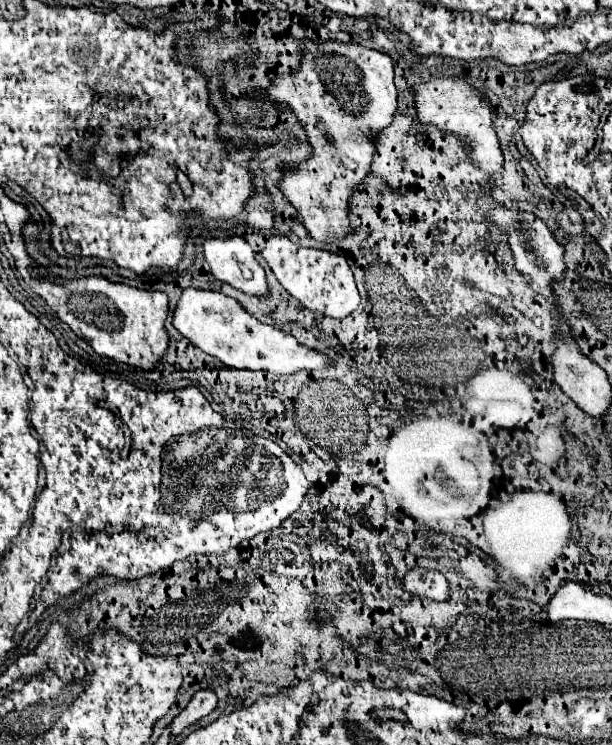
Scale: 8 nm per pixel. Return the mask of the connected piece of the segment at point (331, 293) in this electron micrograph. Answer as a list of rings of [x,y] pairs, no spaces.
[[[274,235],[266,241],[266,247],[262,251],[262,257],[274,271],[280,285],[302,305],[312,311],[320,311],[328,317],[344,319],[360,305],[360,295],[352,277],[352,271],[348,267],[346,257],[330,253],[330,251],[318,251],[318,249],[302,249],[294,245],[288,237]]]

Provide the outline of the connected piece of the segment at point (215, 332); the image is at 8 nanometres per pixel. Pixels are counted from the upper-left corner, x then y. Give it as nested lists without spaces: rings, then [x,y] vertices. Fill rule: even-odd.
[[[184,289],[172,323],[190,343],[222,361],[226,367],[286,375],[306,369],[326,369],[332,365],[332,359],[326,353],[300,345],[290,333],[260,323],[256,317],[248,315],[236,299],[218,291]]]

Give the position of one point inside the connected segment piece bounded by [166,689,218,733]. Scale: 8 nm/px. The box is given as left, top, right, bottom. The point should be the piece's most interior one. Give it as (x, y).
(204, 702)

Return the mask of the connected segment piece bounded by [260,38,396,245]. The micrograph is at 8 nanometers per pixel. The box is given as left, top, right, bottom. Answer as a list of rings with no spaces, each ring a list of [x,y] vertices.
[[[308,38],[298,40],[300,47],[306,47],[300,69],[294,75],[284,75],[278,81],[270,83],[270,87],[262,91],[260,97],[280,103],[284,107],[290,107],[306,129],[306,135],[310,145],[314,147],[314,153],[308,161],[292,167],[284,175],[280,189],[302,215],[310,235],[316,241],[330,245],[348,237],[354,231],[350,223],[350,211],[348,211],[350,195],[370,175],[370,163],[376,151],[374,139],[380,135],[384,127],[392,123],[396,113],[396,87],[392,81],[394,67],[392,67],[392,59],[386,53],[380,53],[374,49],[366,49],[354,43],[346,45],[338,41],[322,41],[320,45],[316,45],[314,41],[305,44],[305,39]]]

